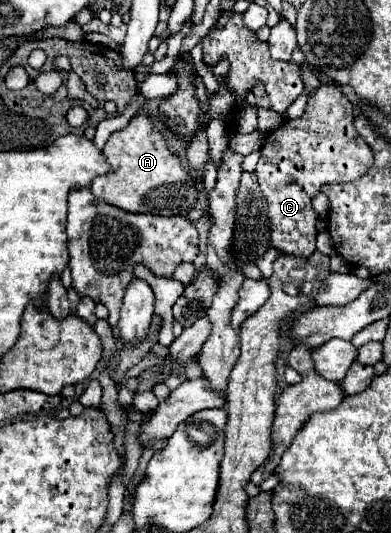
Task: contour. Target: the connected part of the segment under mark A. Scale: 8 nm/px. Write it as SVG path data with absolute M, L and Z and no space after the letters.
M136 114L124 130L110 136L104 146L104 156L112 166L112 172L98 176L90 190L100 200L122 208L126 212L148 212L160 216L176 216L194 208L196 200L204 192L204 182L188 168L174 150L170 150L164 136L156 130L150 114Z

